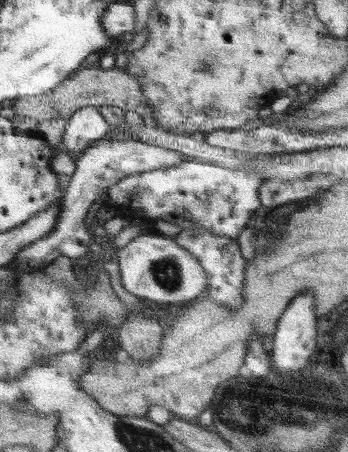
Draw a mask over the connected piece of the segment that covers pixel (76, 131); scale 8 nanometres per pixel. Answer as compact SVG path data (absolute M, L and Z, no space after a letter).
M83 107L67 120L61 143L64 152L75 161L90 143L99 141L109 132L110 126L98 107Z

